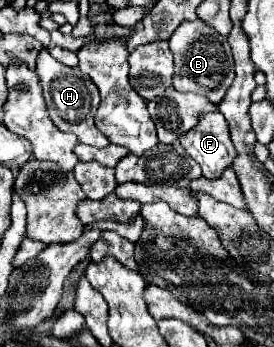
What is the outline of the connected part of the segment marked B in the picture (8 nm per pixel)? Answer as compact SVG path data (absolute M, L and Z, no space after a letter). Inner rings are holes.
M202 19L184 21L168 39L170 51L174 53L174 89L176 91L192 91L208 97L214 105L222 101L232 79L234 79L234 57L226 49L226 37L216 33Z

